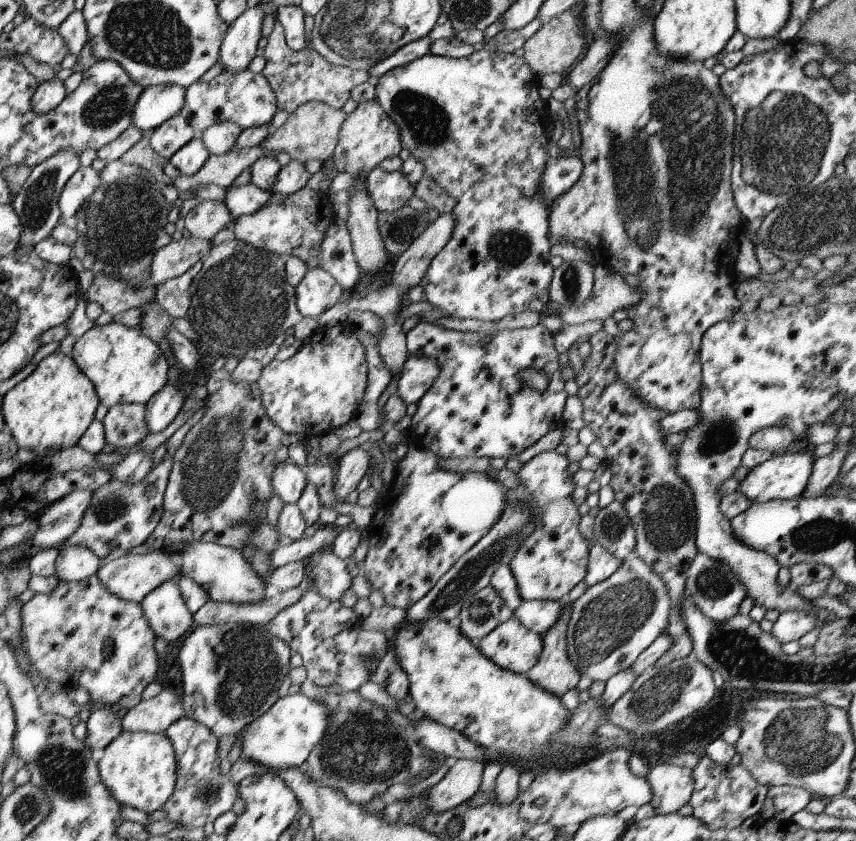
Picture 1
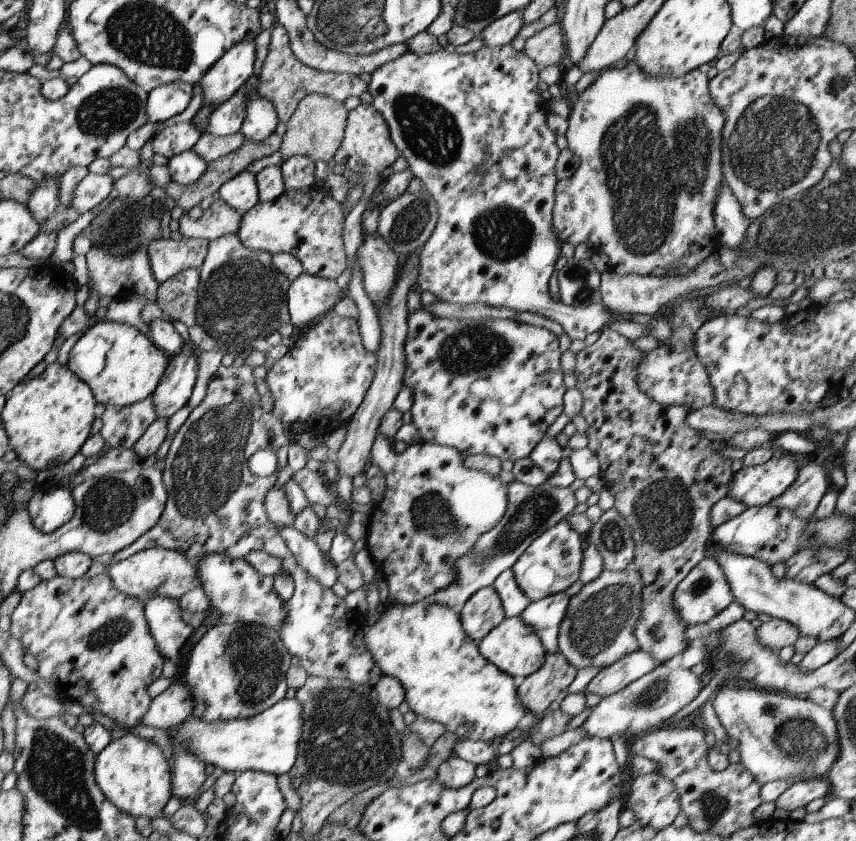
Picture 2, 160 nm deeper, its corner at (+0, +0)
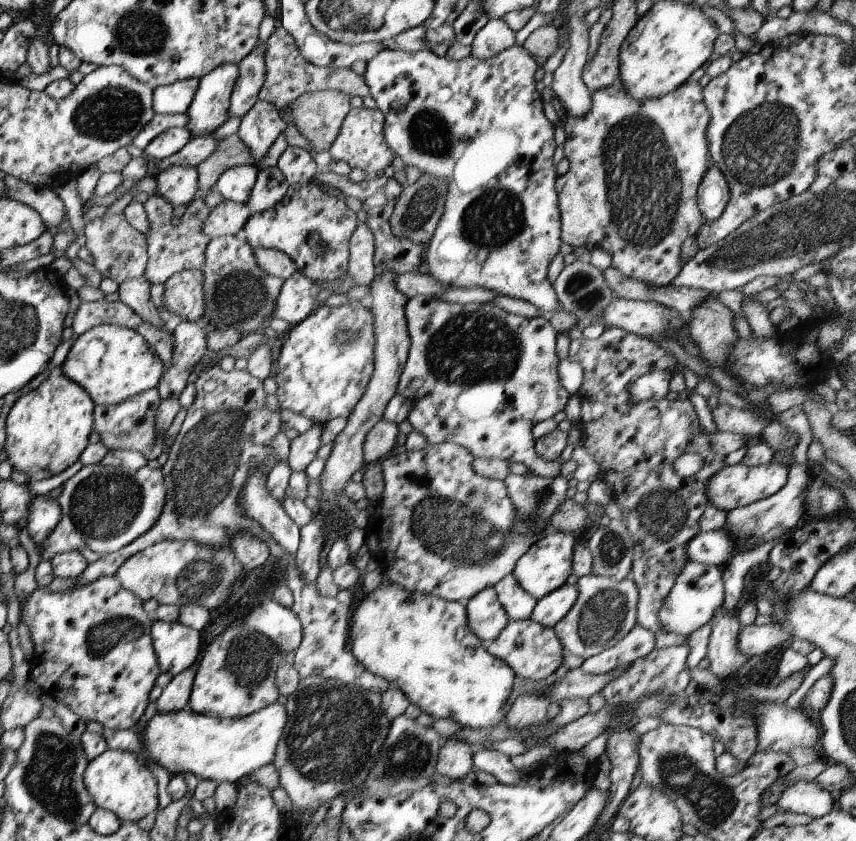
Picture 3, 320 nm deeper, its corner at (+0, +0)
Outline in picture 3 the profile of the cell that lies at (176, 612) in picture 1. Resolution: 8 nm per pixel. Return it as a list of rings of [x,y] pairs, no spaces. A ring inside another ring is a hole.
[[[151,620],[150,637],[160,672],[175,676],[199,659],[199,631],[175,622]]]

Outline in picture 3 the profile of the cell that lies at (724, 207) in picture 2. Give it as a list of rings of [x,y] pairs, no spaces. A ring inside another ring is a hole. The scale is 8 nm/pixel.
[[[709,161],[707,170],[696,188],[697,208],[707,223],[715,220],[722,213],[728,198],[729,189],[723,175]]]

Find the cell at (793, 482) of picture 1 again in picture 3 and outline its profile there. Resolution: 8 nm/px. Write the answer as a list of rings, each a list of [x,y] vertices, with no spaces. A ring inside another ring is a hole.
[[[743,463],[724,466],[719,472],[711,475],[705,483],[704,495],[709,502],[719,510],[729,512],[755,501],[760,501],[774,495],[785,486],[788,468],[779,463],[767,463],[756,467],[748,467]]]

